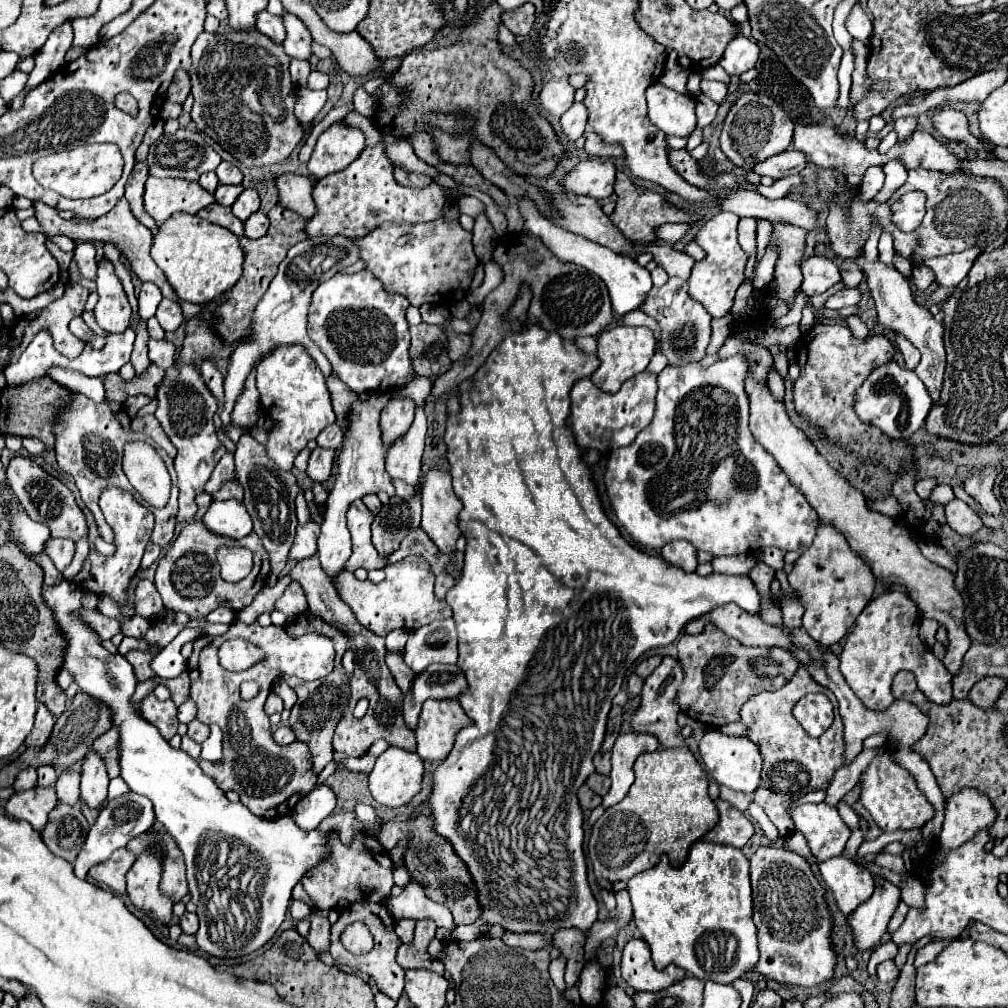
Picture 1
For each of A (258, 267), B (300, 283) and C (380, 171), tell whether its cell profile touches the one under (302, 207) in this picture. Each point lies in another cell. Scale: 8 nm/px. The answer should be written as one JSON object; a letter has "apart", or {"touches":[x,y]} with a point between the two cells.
{"A":{"touches":[292,210]},"B":"apart","C":{"touches":[313,200]}}

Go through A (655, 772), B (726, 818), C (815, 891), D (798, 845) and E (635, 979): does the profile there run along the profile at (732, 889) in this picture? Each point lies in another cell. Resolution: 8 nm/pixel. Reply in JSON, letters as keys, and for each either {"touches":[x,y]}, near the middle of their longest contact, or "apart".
{"A":{"touches":[668,859]},"B":{"touches":[721,844]},"C":{"touches":[752,918]},"D":"apart","E":{"touches":[653,961]}}

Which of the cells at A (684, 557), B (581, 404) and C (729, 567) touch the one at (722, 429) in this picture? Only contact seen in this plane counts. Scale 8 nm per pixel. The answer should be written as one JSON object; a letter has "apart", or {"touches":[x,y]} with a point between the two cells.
{"A":{"touches":[679,539]},"B":{"touches":[648,422]},"C":{"touches":[735,554]}}

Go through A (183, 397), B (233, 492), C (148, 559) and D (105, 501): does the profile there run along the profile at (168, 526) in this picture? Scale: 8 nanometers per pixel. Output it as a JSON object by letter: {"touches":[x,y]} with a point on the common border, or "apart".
{"A":{"touches":[178,507]},"B":"apart","C":{"touches":[155,543]},"D":{"touches":[153,522]}}

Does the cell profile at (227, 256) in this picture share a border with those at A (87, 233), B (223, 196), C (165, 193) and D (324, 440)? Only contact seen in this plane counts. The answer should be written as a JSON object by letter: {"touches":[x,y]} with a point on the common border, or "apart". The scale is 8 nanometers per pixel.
{"A":{"touches":[159,267]},"B":"apart","C":{"touches":[175,213]},"D":"apart"}

